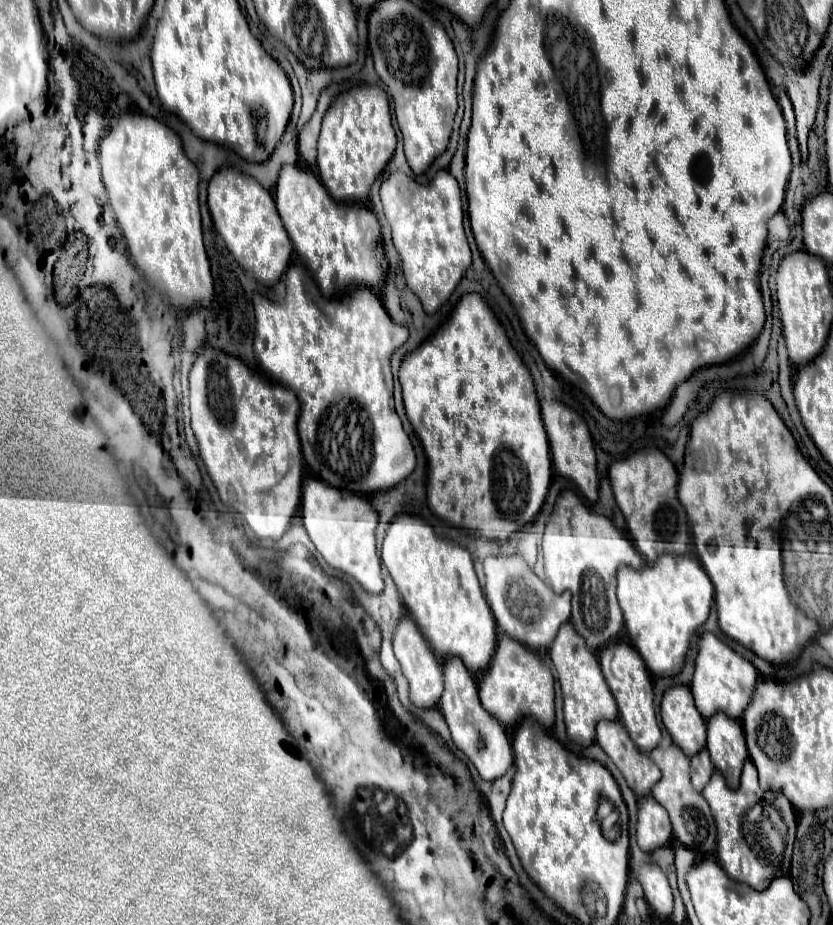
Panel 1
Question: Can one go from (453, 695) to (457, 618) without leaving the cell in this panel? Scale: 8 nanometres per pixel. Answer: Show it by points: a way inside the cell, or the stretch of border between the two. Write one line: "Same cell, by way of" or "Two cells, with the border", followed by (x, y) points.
Two cells, with the border (443, 660), (445, 658), (460, 658), (463, 661), (463, 666), (466, 666), (467, 670), (471, 671), (471, 674), (475, 676)

